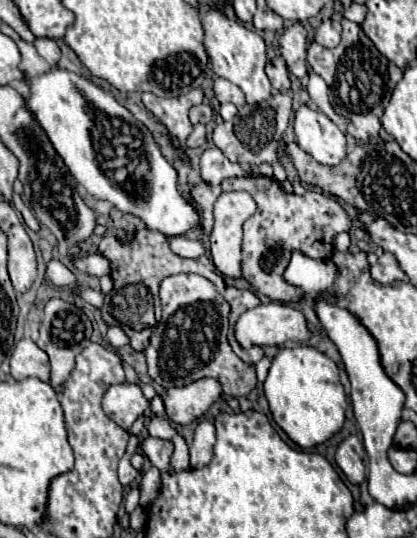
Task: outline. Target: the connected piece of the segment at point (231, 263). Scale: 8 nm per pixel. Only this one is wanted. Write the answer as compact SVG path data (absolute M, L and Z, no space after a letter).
M246 191L222 193L214 203L214 229L210 235L210 253L216 269L228 279L242 277L241 244L242 223L256 213L256 203Z

